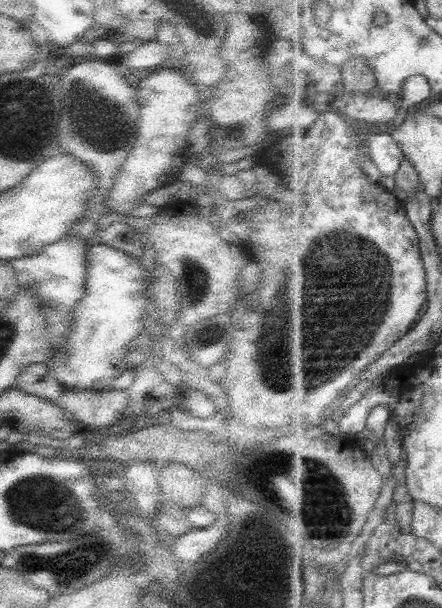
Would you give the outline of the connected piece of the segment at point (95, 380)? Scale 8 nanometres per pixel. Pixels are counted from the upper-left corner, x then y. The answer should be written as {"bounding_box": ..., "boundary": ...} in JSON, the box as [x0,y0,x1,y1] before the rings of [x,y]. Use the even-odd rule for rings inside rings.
{"bounding_box":[48,243,153,390],"boundary":[[[100,243],[89,246],[86,254],[88,262],[88,274],[86,280],[86,296],[76,302],[72,317],[74,327],[66,337],[66,346],[54,351],[48,369],[50,374],[62,383],[63,389],[106,390],[112,388],[115,378],[128,370],[128,349],[130,343],[145,330],[145,323],[150,319],[153,308],[150,308],[144,290],[144,265],[134,256],[118,248]]]}

